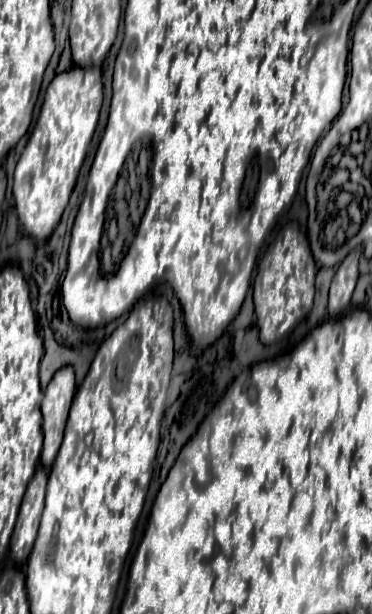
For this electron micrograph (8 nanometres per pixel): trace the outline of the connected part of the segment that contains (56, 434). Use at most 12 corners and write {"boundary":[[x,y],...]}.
{"boundary":[[60,367],[42,399],[44,447],[52,467],[60,449],[76,379]]}

